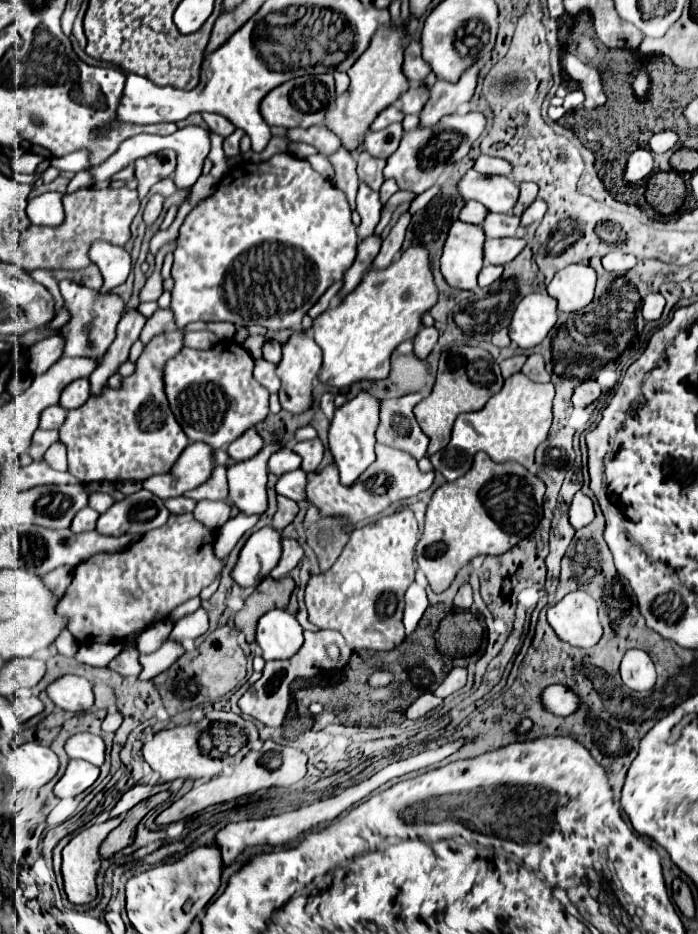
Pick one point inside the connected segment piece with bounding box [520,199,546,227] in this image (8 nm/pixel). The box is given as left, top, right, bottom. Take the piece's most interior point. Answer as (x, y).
(535, 212)

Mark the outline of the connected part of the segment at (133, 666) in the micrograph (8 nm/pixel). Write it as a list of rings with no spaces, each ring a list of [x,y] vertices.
[[[126,649],[124,653],[120,653],[120,657],[116,657],[110,665],[110,669],[118,671],[122,677],[138,677],[142,671],[142,665],[138,661],[138,653],[136,649]]]

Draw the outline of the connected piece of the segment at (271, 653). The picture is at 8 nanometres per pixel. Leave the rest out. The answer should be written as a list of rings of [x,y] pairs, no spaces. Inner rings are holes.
[[[272,609],[266,615],[260,617],[258,621],[258,631],[256,631],[256,643],[262,649],[262,659],[264,661],[276,661],[276,659],[290,659],[296,655],[302,647],[302,627],[296,621],[294,615],[290,615],[284,609]]]

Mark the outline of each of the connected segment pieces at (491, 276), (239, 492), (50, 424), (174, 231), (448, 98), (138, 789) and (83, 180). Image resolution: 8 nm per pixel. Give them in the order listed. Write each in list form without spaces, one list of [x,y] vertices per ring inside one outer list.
[[[486,265],[486,267],[480,271],[480,275],[478,275],[478,285],[480,285],[480,287],[488,287],[488,285],[492,285],[500,275],[502,275],[502,267],[500,267],[500,265]]]
[[[274,437],[266,443],[254,457],[234,463],[228,469],[228,485],[230,485],[230,505],[254,515],[266,511],[266,483],[268,483],[268,459],[272,453],[284,449],[286,445]]]
[[[52,405],[48,409],[44,409],[42,417],[40,417],[40,429],[58,429],[64,423],[66,417],[66,409],[62,409],[60,405]]]
[[[176,217],[176,219],[174,219],[174,223],[170,225],[170,229],[166,229],[166,231],[158,231],[158,233],[152,237],[152,241],[150,241],[150,253],[152,253],[152,255],[156,255],[156,253],[158,253],[158,249],[160,249],[164,243],[172,241],[174,237],[178,237],[178,229],[180,229],[182,221],[184,221],[184,219]]]
[[[472,65],[464,77],[460,77],[458,83],[448,83],[448,81],[436,81],[430,87],[430,97],[420,111],[420,125],[432,127],[440,121],[444,115],[456,113],[456,109],[462,103],[468,103],[470,97],[474,95],[476,89],[476,79],[478,79],[478,67]]]
[[[136,785],[130,791],[126,791],[122,795],[122,799],[116,803],[116,807],[110,811],[110,817],[118,817],[122,813],[128,813],[134,805],[138,805],[140,801],[152,797],[152,787],[150,785]]]
[[[80,171],[80,173],[76,173],[74,177],[72,177],[72,181],[68,183],[68,193],[74,193],[74,191],[78,191],[78,189],[82,189],[82,187],[92,187],[92,175],[88,173],[88,171]]]

